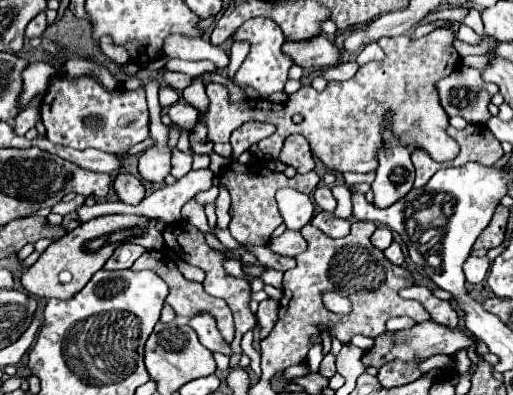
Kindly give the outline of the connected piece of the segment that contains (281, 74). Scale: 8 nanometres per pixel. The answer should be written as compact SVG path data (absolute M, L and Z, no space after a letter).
M255 17L255 19L249 19L245 21L239 31L235 33L235 39L243 39L243 41L249 41L251 43L251 51L249 55L245 57L245 61L241 63L241 67L237 69L237 73L233 75L233 81L237 85L247 85L247 87L253 87L261 99L269 99L273 93L279 93L283 91L283 85L287 81L287 71L289 67L293 65L291 57L287 57L281 47L285 43L285 35L281 33L279 25L271 19L265 19L265 17Z

